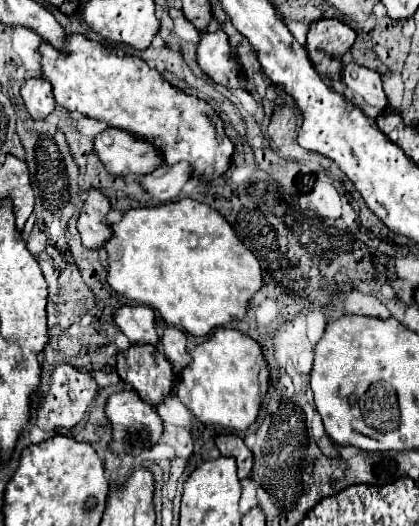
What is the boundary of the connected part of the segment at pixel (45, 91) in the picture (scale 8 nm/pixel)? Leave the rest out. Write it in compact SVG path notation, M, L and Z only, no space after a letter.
M45 79L25 81L25 85L21 87L21 97L31 119L45 119L55 109L51 83L47 83Z

